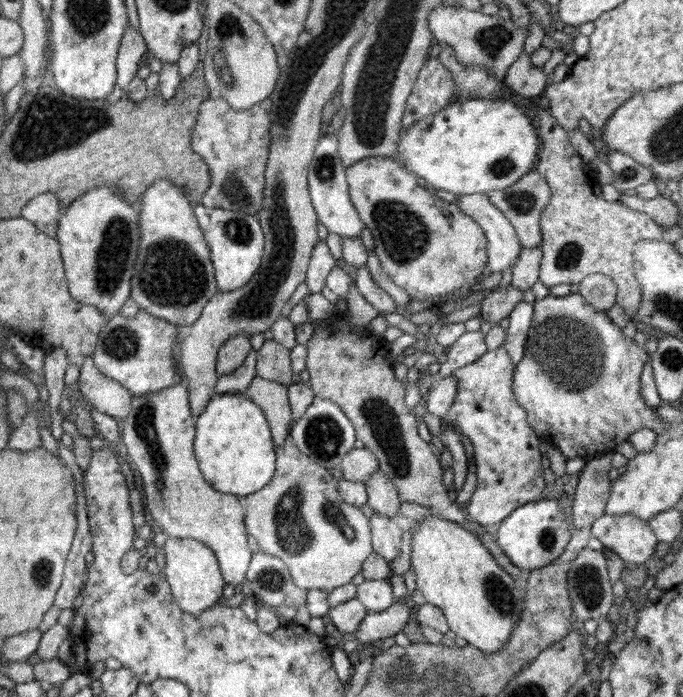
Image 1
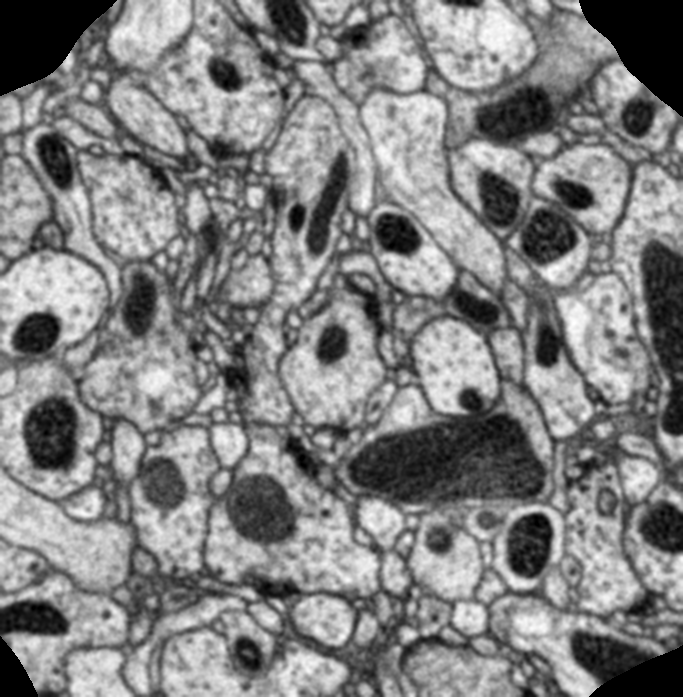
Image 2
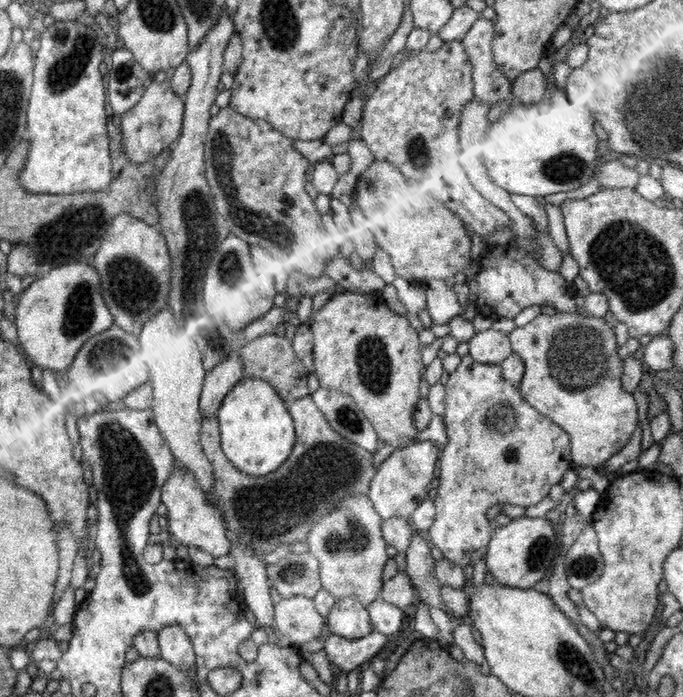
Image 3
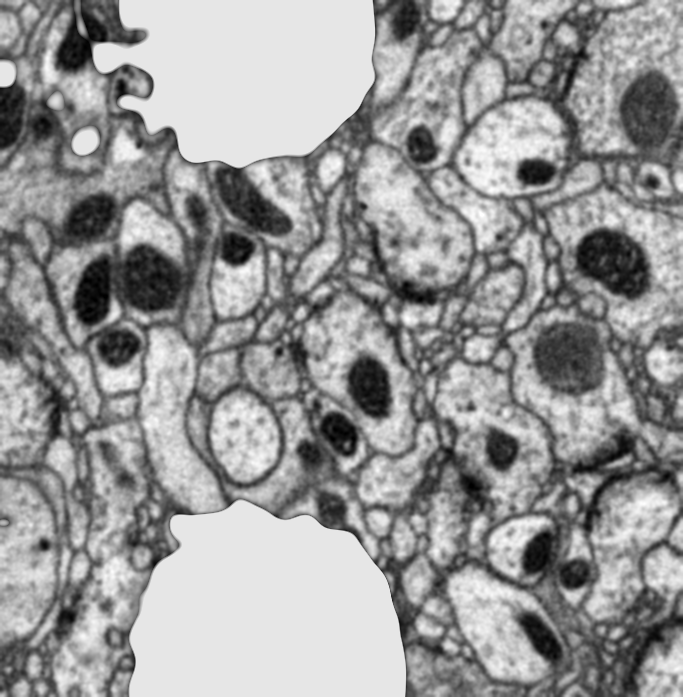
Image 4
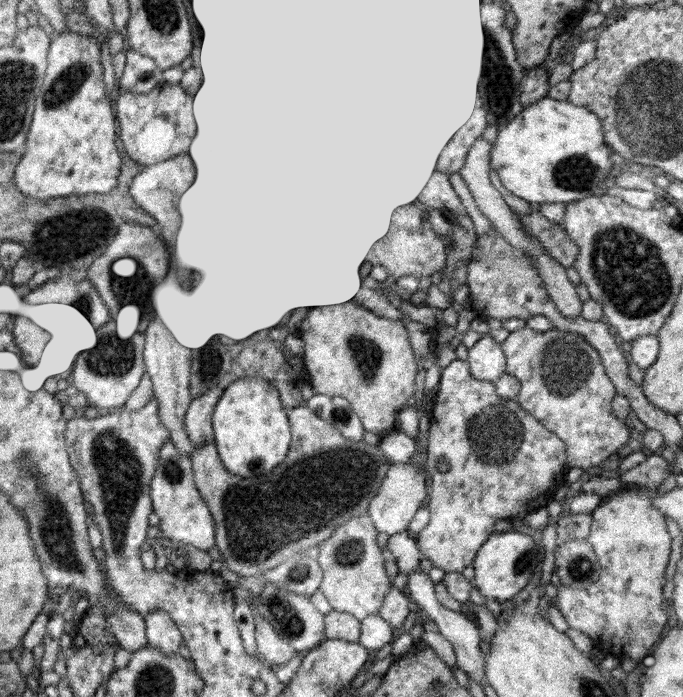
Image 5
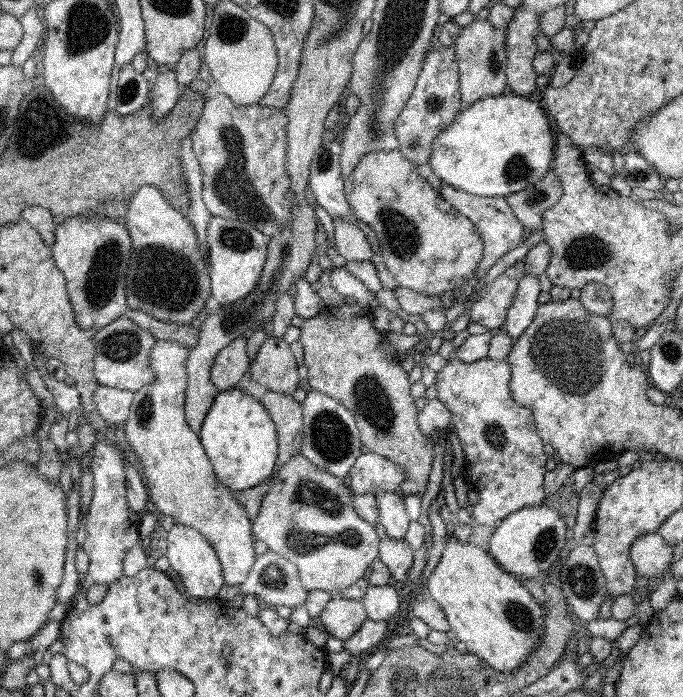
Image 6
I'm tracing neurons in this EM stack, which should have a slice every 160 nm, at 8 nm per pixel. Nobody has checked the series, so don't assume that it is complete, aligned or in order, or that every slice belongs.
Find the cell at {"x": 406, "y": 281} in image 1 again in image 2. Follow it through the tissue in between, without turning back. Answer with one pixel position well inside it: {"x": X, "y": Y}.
{"x": 247, "y": 287}

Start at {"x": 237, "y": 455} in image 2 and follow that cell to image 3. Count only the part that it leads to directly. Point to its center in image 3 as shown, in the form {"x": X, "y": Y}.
{"x": 490, "y": 346}

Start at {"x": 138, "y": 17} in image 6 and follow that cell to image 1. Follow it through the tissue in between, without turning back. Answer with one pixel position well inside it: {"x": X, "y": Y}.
{"x": 133, "y": 47}

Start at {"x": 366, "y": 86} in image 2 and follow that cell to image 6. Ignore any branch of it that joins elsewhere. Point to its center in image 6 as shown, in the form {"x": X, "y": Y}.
{"x": 167, "y": 89}

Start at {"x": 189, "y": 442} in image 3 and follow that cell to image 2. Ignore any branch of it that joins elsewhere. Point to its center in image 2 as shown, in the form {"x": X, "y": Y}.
{"x": 406, "y": 134}

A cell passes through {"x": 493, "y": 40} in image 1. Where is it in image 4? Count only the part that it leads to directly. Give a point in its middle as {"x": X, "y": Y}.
{"x": 484, "y": 88}

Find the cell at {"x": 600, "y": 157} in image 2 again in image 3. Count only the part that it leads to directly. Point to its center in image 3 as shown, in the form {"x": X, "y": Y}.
{"x": 54, "y": 318}

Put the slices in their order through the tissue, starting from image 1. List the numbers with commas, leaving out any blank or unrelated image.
1, 6, 4, 3, 5, 2

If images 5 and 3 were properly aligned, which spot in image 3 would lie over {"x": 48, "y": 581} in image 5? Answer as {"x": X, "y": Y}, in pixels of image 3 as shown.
{"x": 55, "y": 576}

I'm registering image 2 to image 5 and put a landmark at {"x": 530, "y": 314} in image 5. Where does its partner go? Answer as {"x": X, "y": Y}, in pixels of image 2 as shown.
{"x": 162, "y": 418}

